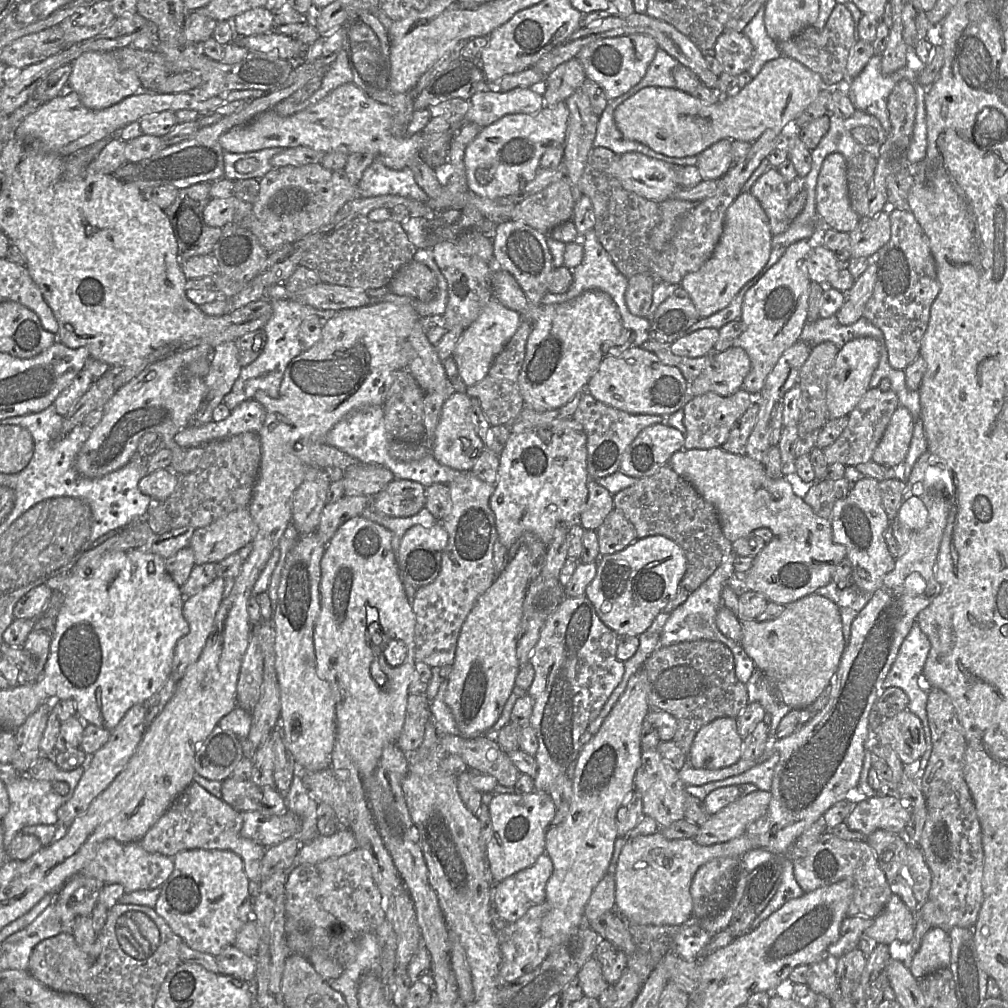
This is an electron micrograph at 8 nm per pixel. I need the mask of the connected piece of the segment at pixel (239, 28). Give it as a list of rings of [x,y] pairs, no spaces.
[[[269,7],[247,10],[231,21],[236,37],[269,33],[274,29],[274,12]]]

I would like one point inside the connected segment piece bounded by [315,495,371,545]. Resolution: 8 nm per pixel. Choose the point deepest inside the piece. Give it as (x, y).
(334, 515)

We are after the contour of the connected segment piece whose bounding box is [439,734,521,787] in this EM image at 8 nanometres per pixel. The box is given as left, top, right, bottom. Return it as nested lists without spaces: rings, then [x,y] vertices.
[[[440,734],[439,744],[448,755],[460,756],[468,769],[489,774],[502,786],[514,787],[520,777],[521,772],[493,737],[467,739],[463,736]]]

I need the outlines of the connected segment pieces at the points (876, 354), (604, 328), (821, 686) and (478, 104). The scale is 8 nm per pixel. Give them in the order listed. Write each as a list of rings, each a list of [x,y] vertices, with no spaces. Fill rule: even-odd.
[[[872,337],[850,340],[839,350],[827,383],[827,407],[829,419],[849,415],[869,389],[871,376],[880,358],[880,343]]]
[[[497,269],[491,276],[493,296],[505,307],[520,314],[523,321],[531,325],[531,333],[526,344],[525,360],[519,374],[518,383],[525,407],[538,412],[554,410],[566,405],[574,396],[586,390],[589,380],[598,371],[610,346],[615,345],[625,328],[619,310],[612,297],[601,290],[588,290],[576,298],[550,305],[533,305],[515,278],[507,271]]]
[[[813,593],[785,605],[782,614],[774,620],[765,622],[743,620],[740,623],[743,649],[756,668],[772,682],[781,700],[793,709],[810,707],[823,690],[830,685],[845,650],[838,606],[828,598]]]
[[[497,87],[478,92],[470,99],[471,107],[465,115],[464,124],[473,122],[487,127],[510,114],[536,114],[544,106],[544,96],[537,90],[518,87],[507,92]]]

